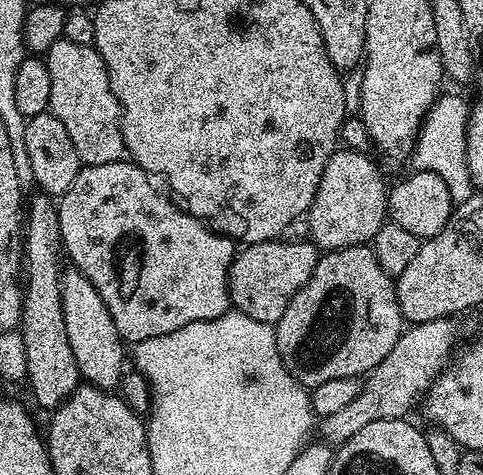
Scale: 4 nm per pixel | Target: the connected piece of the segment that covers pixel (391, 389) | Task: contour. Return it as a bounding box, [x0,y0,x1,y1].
[318,318,457,446]

